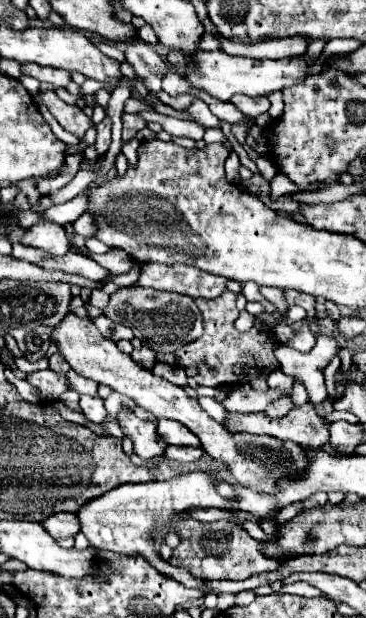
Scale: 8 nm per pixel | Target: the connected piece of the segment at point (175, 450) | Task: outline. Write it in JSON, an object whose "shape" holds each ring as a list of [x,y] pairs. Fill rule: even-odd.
{"shape":[[[167,446],[165,448],[165,456],[171,460],[179,460],[179,462],[193,462],[201,456],[201,448],[181,448],[181,446]]]}

